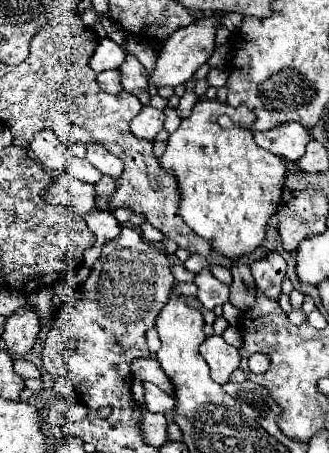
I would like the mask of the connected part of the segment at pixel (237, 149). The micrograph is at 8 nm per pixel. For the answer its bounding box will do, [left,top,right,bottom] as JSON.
[161,101,287,259]

